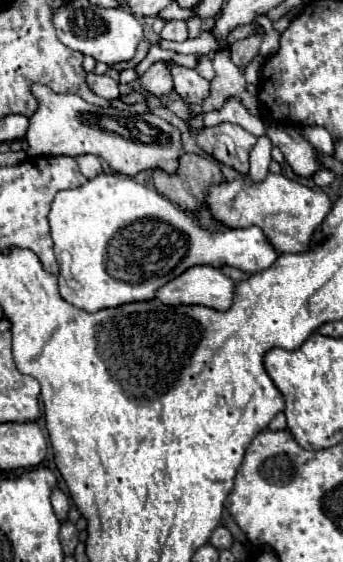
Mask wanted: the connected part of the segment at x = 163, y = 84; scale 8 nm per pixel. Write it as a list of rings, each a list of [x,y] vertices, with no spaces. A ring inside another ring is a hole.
[[[159,61],[147,73],[141,75],[141,83],[143,83],[147,93],[151,93],[155,97],[165,97],[173,89],[171,71],[169,71],[169,67],[173,63],[175,61]]]

